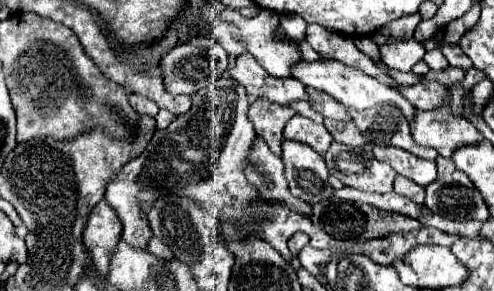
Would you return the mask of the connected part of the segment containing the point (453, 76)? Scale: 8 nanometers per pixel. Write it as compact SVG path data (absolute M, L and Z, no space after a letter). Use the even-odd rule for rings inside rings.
M447 68L447 70L443 70L443 72L435 72L435 70L431 70L431 72L427 72L425 76L419 76L421 78L421 82L441 82L445 88L449 88L449 86L453 86L453 84L459 84L463 78L465 78L465 72L461 70L461 68Z

